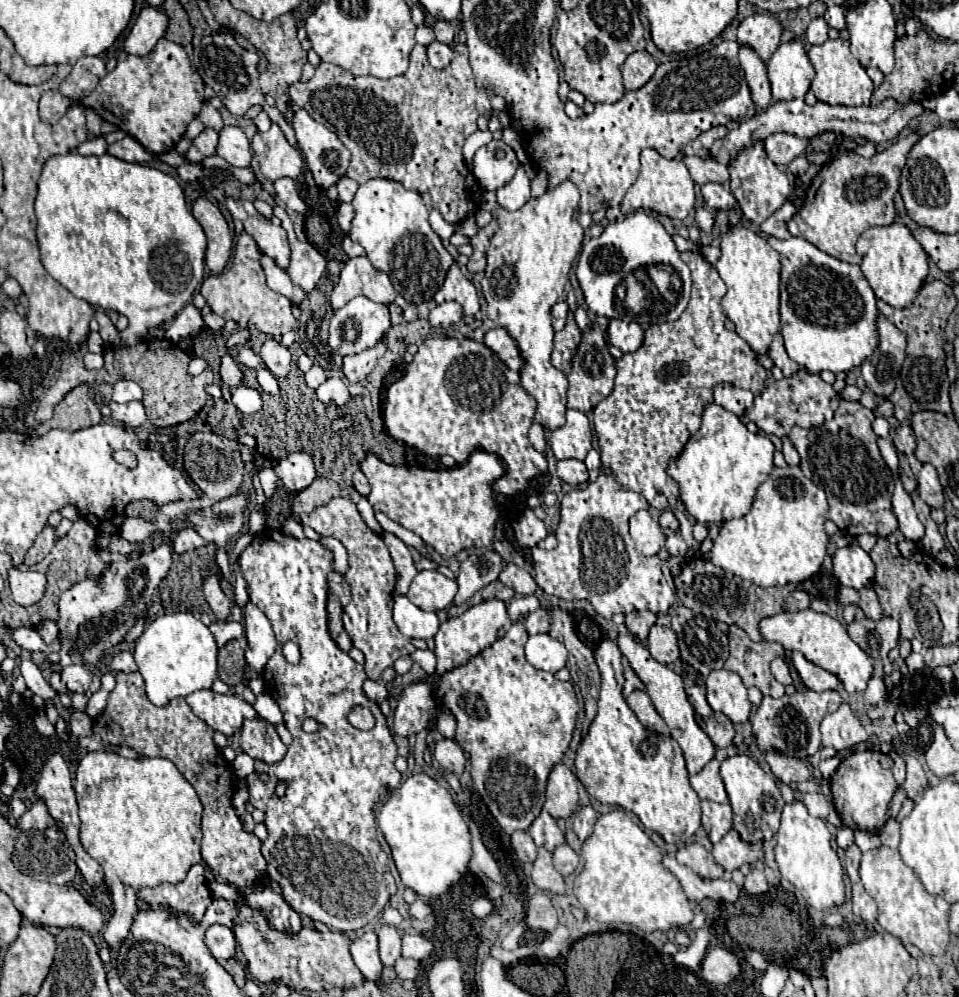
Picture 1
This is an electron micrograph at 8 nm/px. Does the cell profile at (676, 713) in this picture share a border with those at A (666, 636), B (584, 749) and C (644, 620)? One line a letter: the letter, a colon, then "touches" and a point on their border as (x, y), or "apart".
A: touches (652, 656)
B: touches (682, 753)
C: touches (636, 637)

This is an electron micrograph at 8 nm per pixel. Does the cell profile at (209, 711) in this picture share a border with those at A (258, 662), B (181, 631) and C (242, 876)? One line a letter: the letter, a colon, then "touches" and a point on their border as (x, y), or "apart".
A: apart
B: touches (196, 690)
C: touches (198, 716)

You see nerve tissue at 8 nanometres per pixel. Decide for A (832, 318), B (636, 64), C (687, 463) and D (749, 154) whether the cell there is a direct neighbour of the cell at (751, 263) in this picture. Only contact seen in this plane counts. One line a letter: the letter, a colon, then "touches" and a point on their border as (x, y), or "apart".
A: touches (779, 275)
B: apart
C: apart
D: touches (750, 223)

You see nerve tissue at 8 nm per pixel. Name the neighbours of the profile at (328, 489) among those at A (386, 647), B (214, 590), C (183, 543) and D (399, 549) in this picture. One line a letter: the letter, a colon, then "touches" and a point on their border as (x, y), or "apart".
A: touches (327, 502)
B: apart
C: apart
D: apart

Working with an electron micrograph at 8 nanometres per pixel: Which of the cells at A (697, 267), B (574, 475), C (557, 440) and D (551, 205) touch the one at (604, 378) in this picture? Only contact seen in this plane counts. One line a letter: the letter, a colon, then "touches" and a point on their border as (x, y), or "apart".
A: touches (612, 387)
B: apart
C: touches (577, 410)
D: touches (566, 392)

